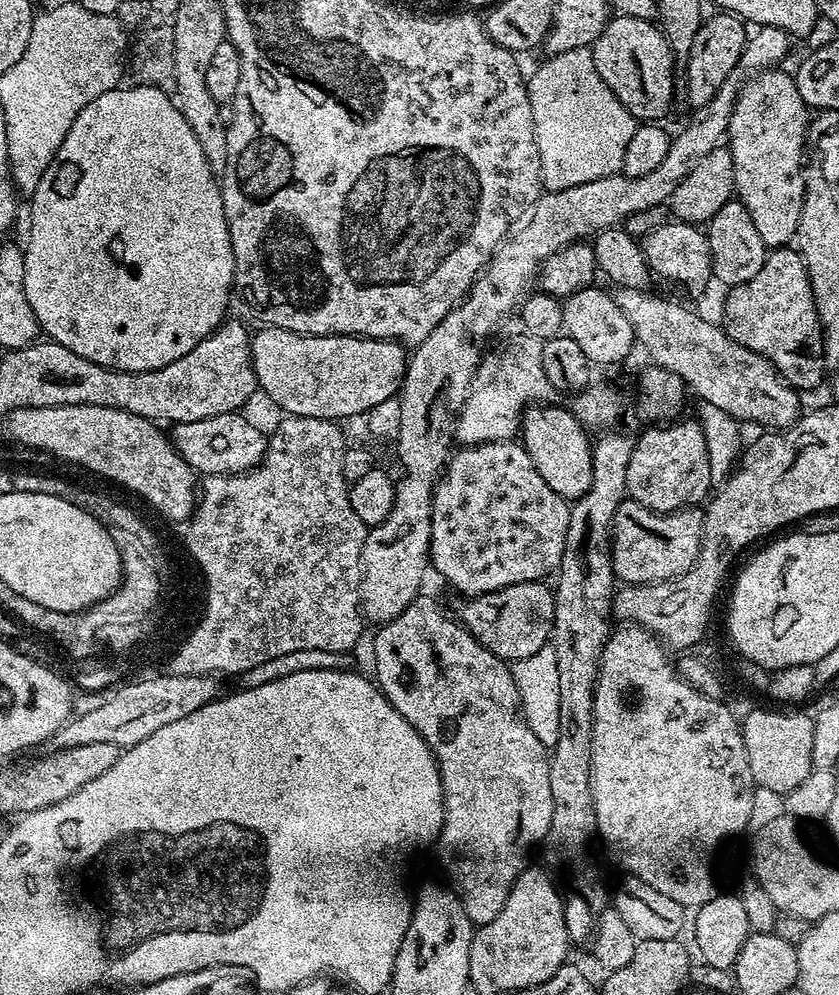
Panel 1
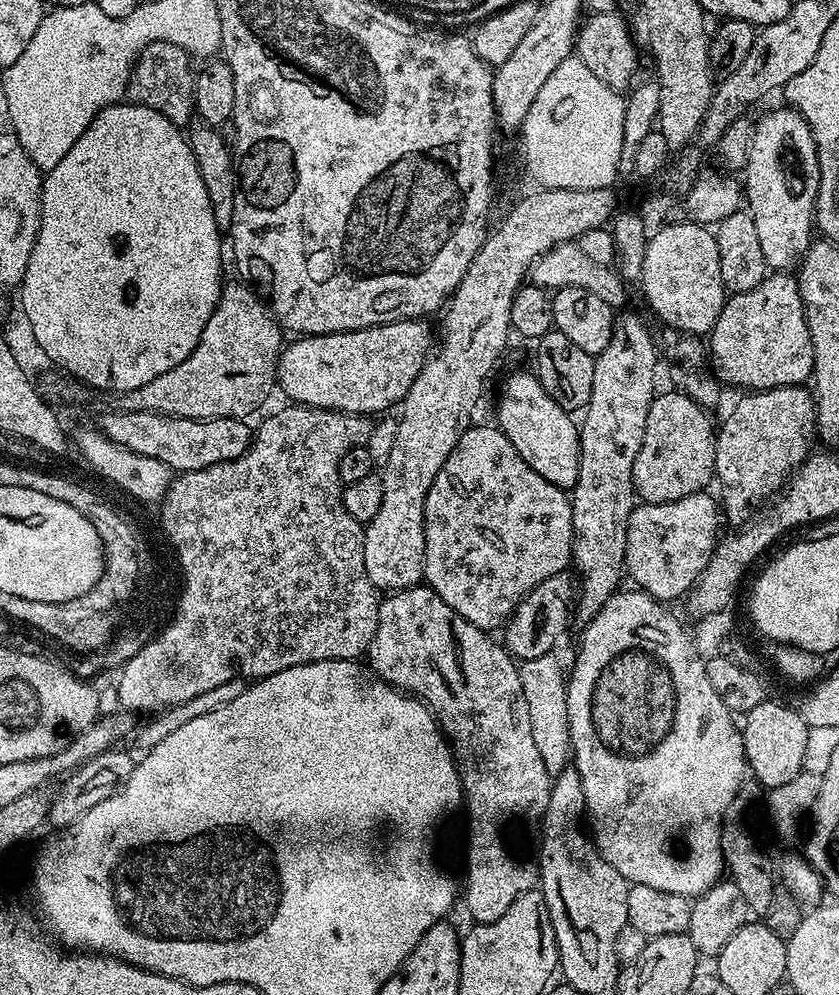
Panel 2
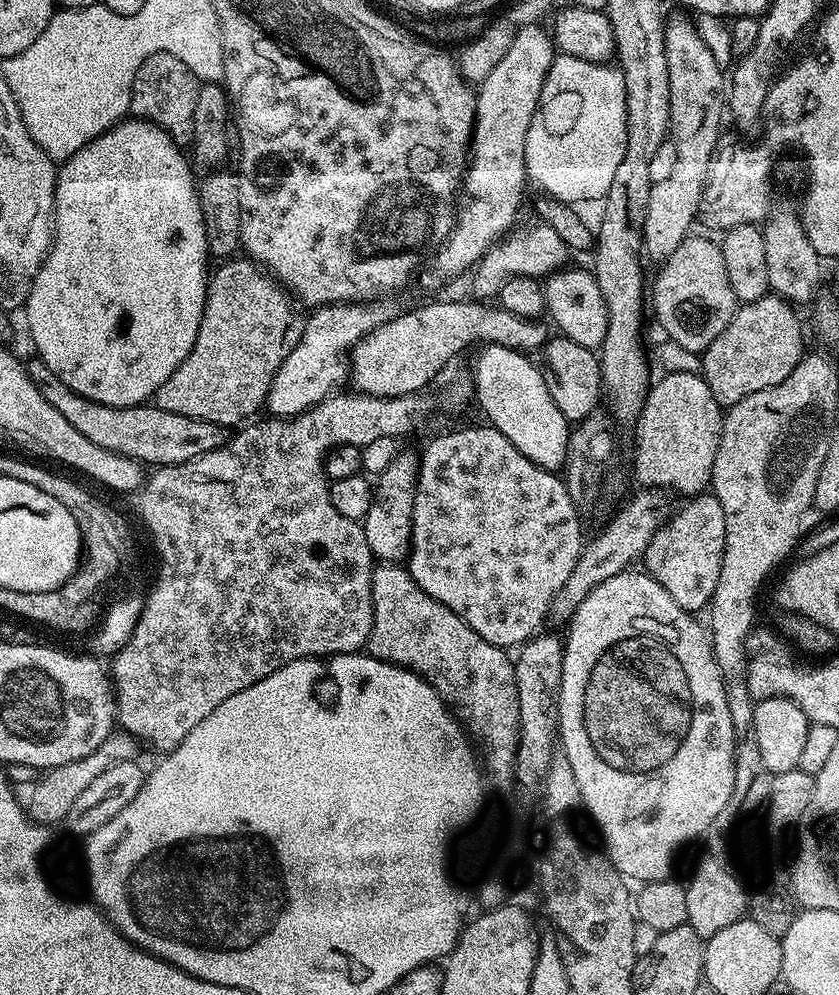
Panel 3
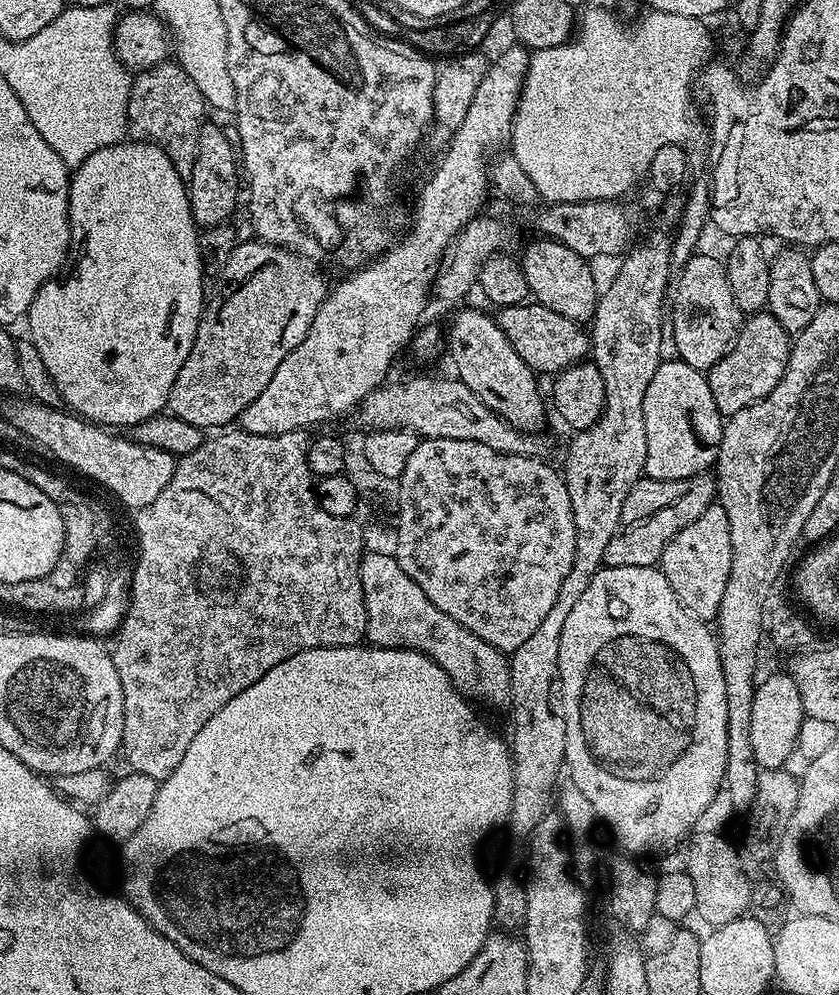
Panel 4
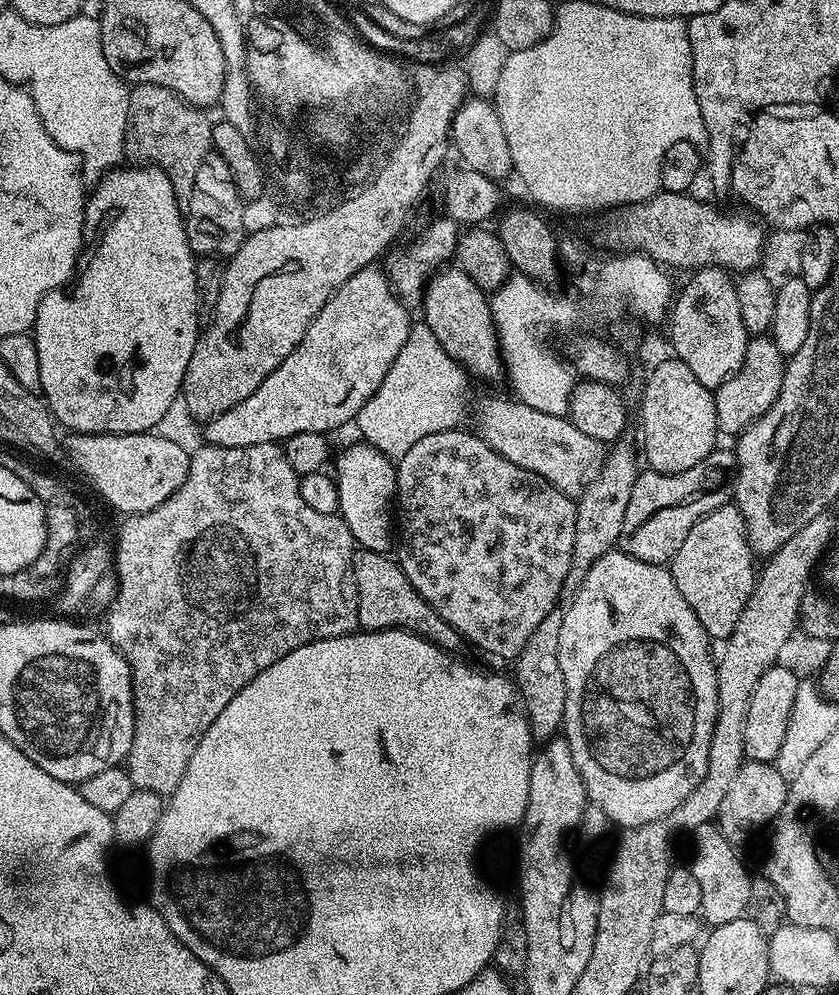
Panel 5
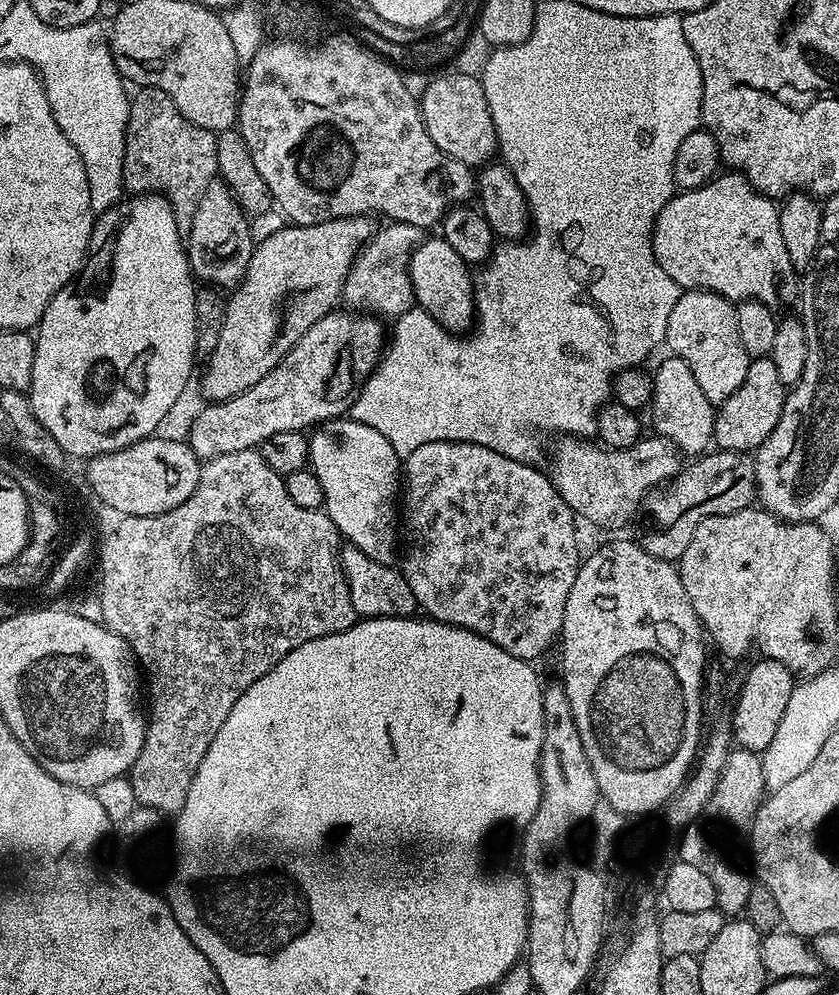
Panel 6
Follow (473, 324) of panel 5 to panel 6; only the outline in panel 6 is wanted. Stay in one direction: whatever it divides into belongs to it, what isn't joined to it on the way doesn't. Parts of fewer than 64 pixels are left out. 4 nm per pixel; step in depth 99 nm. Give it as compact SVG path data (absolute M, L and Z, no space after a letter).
M426 238L414 250L408 269L416 304L426 314L430 314L434 322L438 322L447 332L453 334L467 333L473 327L476 319L474 272L465 260L458 258L450 242L442 238Z

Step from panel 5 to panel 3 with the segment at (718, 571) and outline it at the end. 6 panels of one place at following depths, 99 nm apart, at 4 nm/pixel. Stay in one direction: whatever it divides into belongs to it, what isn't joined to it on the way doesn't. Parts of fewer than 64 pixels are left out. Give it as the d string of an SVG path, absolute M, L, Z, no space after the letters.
M697 494L687 501L684 509L673 511L670 519L661 524L660 528L650 538L650 546L646 546L642 557L643 567L648 575L659 582L663 588L682 606L682 610L696 614L707 609L712 603L714 586L718 586L718 570L722 566L724 539L726 538L726 518L722 514L722 506L718 498L711 494Z

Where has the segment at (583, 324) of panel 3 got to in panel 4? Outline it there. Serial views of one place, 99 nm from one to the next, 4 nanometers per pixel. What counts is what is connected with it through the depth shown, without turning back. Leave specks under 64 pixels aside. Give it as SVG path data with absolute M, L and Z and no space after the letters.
M535 238L528 245L525 243L524 256L519 257L520 265L524 267L526 274L526 282L531 299L535 303L546 306L550 310L554 310L554 314L562 314L562 318L570 318L577 322L591 321L592 315L596 313L596 302L598 299L598 287L596 288L596 276L592 273L592 268L587 259L578 254L574 254L574 250L570 250L570 246L566 246L557 240L549 240L547 238Z

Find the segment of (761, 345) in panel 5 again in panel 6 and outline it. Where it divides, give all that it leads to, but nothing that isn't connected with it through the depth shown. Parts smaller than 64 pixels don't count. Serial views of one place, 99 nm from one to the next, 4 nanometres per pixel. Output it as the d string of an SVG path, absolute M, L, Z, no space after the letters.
M757 356L746 370L746 382L738 388L722 405L716 414L716 430L714 444L725 452L755 453L757 448L770 438L774 426L778 426L778 418L782 414L786 386L782 378L778 378L778 366L767 356Z

